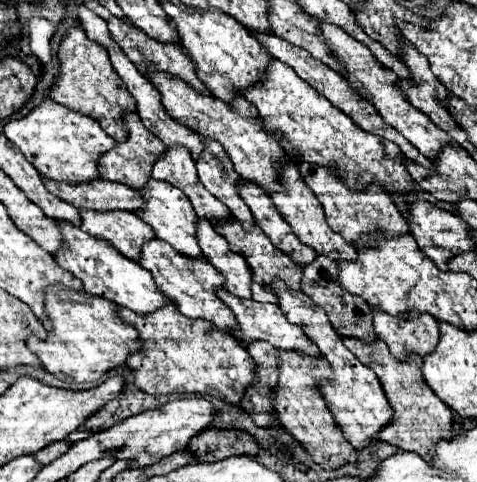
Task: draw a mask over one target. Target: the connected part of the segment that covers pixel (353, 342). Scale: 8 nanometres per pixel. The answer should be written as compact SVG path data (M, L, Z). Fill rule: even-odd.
M341 336L343 344L365 364L369 366L383 390L385 396L389 400L389 406L393 408L393 418L387 426L383 426L383 430L379 432L379 438L383 442L389 442L401 450L409 450L409 452L417 452L423 458L431 458L431 446L439 440L447 440L453 436L451 432L451 408L447 404L443 404L433 390L423 382L423 376L419 374L419 362L421 356L419 354L407 354L405 360L395 358L389 352L389 346L383 340L373 340L373 342L363 342L359 338L349 338L349 336Z

